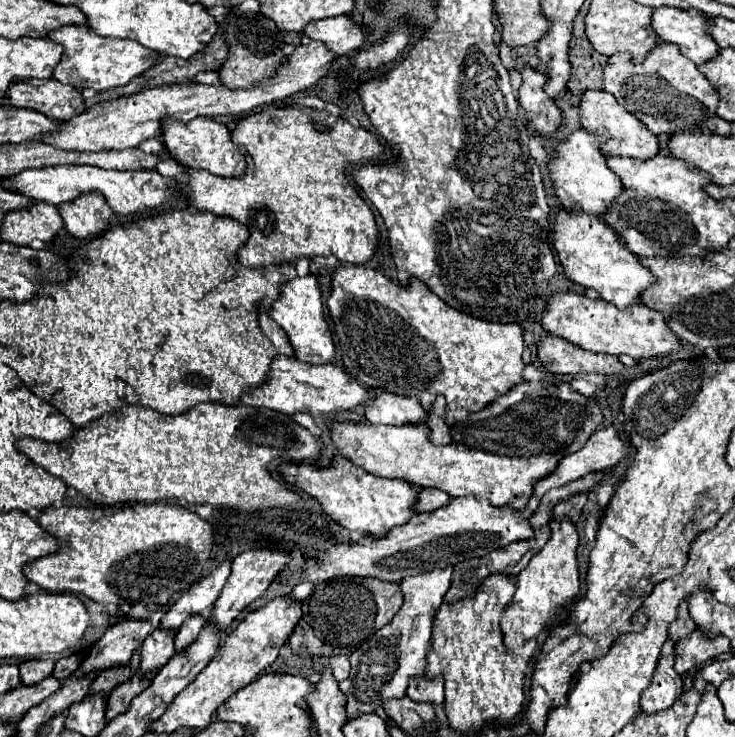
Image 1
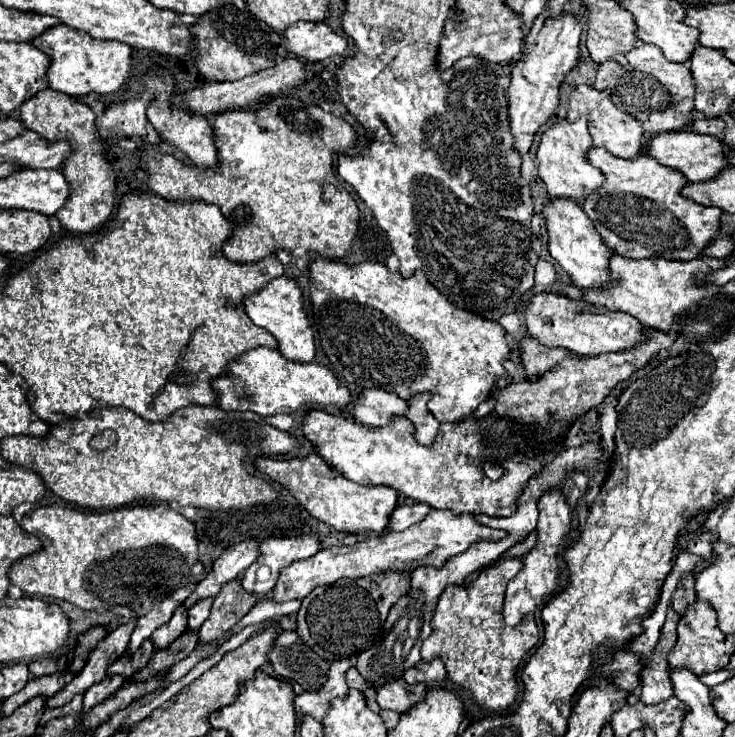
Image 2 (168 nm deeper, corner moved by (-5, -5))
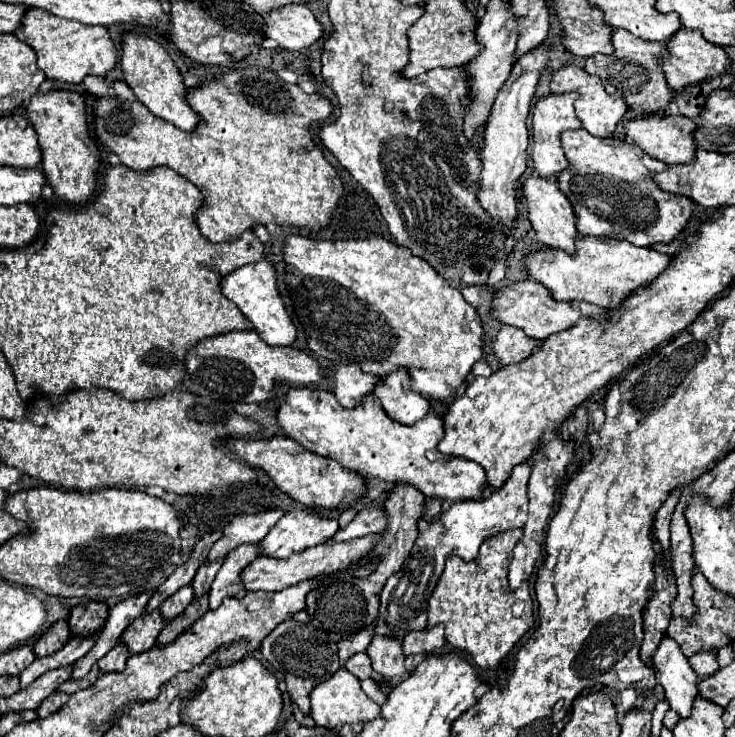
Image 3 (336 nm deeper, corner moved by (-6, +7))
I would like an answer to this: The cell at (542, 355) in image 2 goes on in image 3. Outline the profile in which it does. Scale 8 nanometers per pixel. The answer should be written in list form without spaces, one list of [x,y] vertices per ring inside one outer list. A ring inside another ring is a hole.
[[[501,326],[499,334],[493,342],[493,354],[501,364],[515,364],[531,356],[531,352],[539,346],[539,340],[527,338],[521,330],[513,326]]]

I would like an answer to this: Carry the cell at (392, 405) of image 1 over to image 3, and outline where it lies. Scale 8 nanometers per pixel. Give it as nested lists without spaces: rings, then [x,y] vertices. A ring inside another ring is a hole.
[[[339,364],[333,378],[333,394],[345,408],[355,408],[359,398],[373,394],[377,376],[361,372],[357,364]]]

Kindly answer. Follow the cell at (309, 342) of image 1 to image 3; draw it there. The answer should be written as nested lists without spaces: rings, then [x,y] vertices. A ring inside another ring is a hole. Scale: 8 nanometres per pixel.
[[[259,260],[259,262],[241,266],[235,272],[227,274],[221,280],[221,294],[225,294],[227,300],[231,300],[245,314],[245,318],[249,318],[249,322],[253,324],[253,330],[267,344],[291,346],[295,342],[295,326],[293,326],[289,314],[285,312],[285,306],[277,292],[277,276],[275,276],[275,268],[269,260]]]

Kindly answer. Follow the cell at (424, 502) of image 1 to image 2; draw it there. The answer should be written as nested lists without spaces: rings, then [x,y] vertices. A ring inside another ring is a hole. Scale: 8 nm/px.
[[[412,504],[412,506],[400,506],[394,510],[392,518],[390,518],[390,526],[388,530],[406,530],[408,526],[424,520],[424,516],[430,512],[432,508],[428,504]]]

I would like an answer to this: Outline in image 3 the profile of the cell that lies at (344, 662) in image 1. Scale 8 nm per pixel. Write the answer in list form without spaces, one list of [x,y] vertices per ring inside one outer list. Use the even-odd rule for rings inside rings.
[[[359,652],[357,656],[351,656],[351,658],[345,662],[345,668],[347,668],[351,674],[355,674],[359,680],[369,678],[371,672],[373,672],[371,660],[369,660],[369,656],[367,656],[365,652]]]

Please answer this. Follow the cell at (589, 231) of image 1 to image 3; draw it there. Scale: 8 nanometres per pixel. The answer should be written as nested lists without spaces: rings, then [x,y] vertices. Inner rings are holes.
[[[537,174],[527,176],[527,180],[523,182],[523,198],[527,202],[527,218],[537,234],[537,240],[551,246],[551,248],[561,248],[565,252],[575,252],[575,240],[579,236],[577,228],[575,228],[575,212],[571,208],[571,202],[561,194],[559,186],[557,186],[557,178],[543,178]]]

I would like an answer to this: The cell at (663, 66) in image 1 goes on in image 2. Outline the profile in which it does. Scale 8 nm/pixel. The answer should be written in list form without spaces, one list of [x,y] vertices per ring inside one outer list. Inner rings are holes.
[[[640,42],[632,52],[628,52],[626,58],[626,66],[620,66],[616,60],[600,64],[594,86],[598,90],[608,90],[612,94],[612,102],[622,112],[628,112],[630,116],[640,120],[644,130],[654,136],[692,126],[696,90],[690,66],[666,60],[660,48],[644,42]]]

